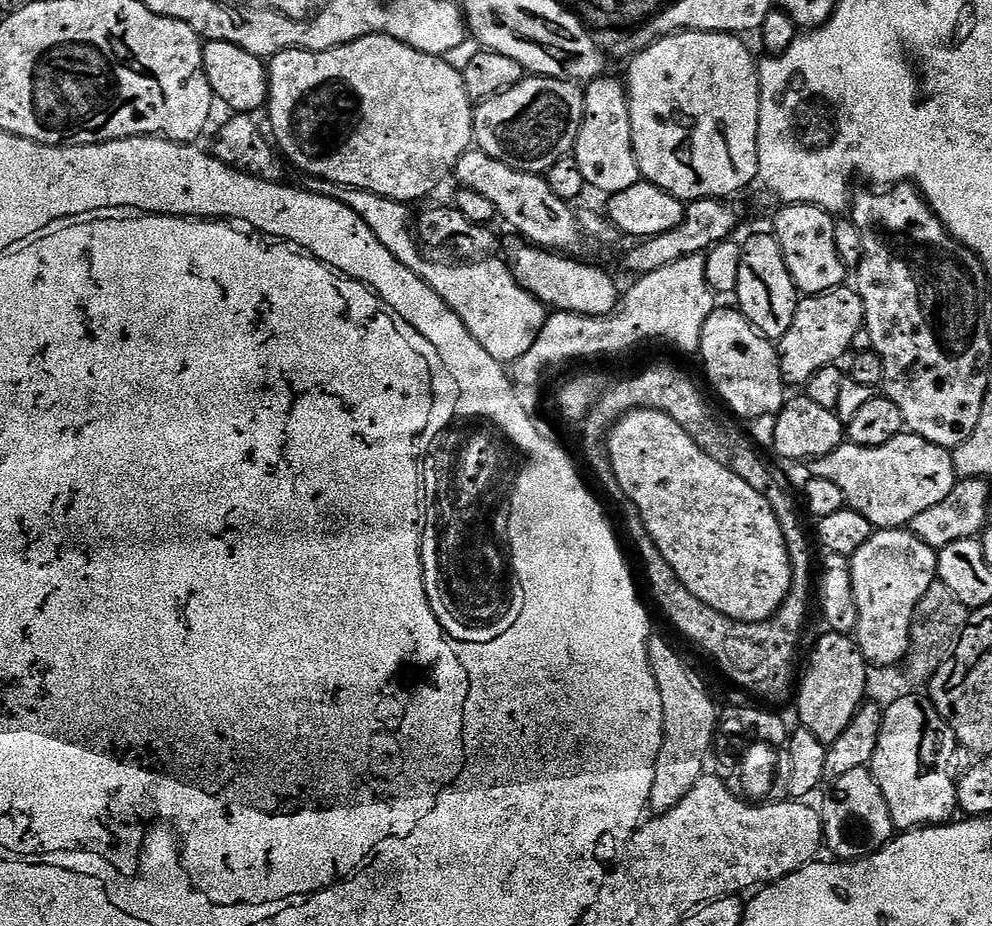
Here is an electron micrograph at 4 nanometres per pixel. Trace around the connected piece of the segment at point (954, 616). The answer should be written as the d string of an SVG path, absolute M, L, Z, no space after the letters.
M935 581L923 597L917 611L916 625L912 628L911 649L904 664L907 679L911 685L929 685L937 670L947 657L956 649L961 634L968 625L971 611L960 602L940 581Z

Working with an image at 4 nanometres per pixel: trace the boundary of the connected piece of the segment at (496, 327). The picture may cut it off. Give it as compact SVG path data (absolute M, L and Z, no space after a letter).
M437 248L427 249L426 259L419 263L414 263L406 254L400 256L400 261L402 262L402 266L406 266L407 268L412 267L414 274L418 274L426 281L446 302L446 306L450 306L450 310L454 310L454 314L458 314L458 318L462 318L466 330L470 330L470 334L474 334L478 346L482 346L482 350L486 350L486 354L490 354L490 358L500 361L505 366L511 365L513 361L522 358L534 346L539 332L543 329L546 319L545 305L535 300L514 279L511 268L508 267L503 259L485 258L471 262L448 262L452 264L446 264L438 261L442 257L443 253Z

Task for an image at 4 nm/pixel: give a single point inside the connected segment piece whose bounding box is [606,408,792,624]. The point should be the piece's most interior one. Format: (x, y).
(723, 539)

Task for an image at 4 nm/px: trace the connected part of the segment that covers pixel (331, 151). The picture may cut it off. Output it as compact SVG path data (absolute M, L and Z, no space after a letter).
M367 36L346 46L338 46L321 52L307 52L291 48L271 57L267 65L268 70L268 102L266 113L268 120L272 123L271 135L274 143L281 153L286 157L287 163L292 164L300 172L305 172L305 177L317 176L330 182L345 184L351 188L357 188L363 192L373 192L379 196L385 196L387 200L399 200L401 202L413 202L428 196L440 184L440 176L448 175L463 158L465 152L469 151L466 142L474 142L472 122L474 119L474 104L466 104L469 96L467 86L464 82L464 73L461 69L449 64L447 59L434 56L431 52L419 52L402 42L398 42L389 36Z

